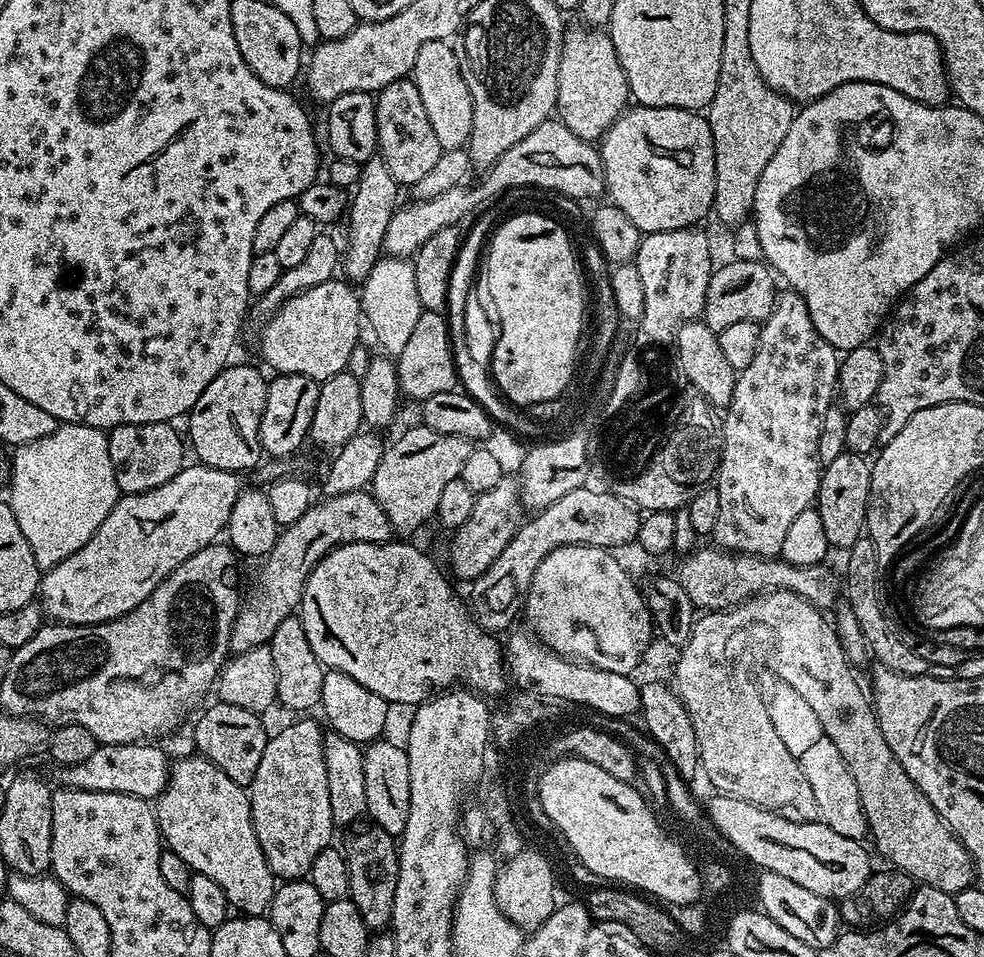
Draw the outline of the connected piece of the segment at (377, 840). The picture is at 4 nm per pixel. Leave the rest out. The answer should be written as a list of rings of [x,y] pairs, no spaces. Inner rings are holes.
[[[371,822],[364,823],[355,829],[357,832],[349,838],[348,848],[346,847],[350,874],[347,899],[352,900],[354,906],[358,906],[358,914],[362,914],[362,922],[366,922],[370,930],[384,930],[392,923],[394,890],[400,888],[398,886],[400,853],[397,841],[389,832]]]

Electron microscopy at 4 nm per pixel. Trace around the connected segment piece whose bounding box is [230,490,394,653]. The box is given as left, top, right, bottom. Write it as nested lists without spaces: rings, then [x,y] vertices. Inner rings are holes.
[[[371,491],[317,499],[310,506],[310,510],[306,510],[306,514],[298,518],[298,522],[287,525],[281,531],[268,555],[263,557],[261,564],[264,565],[256,576],[256,592],[253,597],[243,597],[240,610],[236,613],[236,621],[232,627],[231,651],[245,652],[271,641],[282,618],[293,615],[299,609],[304,583],[306,578],[310,578],[314,566],[318,566],[318,562],[322,562],[322,558],[330,554],[333,548],[358,542],[387,544],[393,536],[394,529],[390,518],[386,518],[386,510],[378,506]]]

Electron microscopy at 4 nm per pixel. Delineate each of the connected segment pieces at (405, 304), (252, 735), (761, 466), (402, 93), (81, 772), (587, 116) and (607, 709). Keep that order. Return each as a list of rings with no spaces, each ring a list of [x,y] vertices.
[[[382,256],[362,282],[360,297],[361,313],[383,347],[381,349],[392,356],[400,355],[423,312],[411,261],[405,257]]]
[[[213,702],[196,720],[196,729],[192,732],[196,739],[195,751],[205,760],[214,762],[214,766],[218,766],[218,770],[222,770],[222,774],[226,774],[226,778],[230,778],[235,784],[248,786],[257,773],[270,737],[269,730],[264,729],[260,720],[263,719],[257,713],[242,710],[242,706]]]
[[[791,290],[781,291],[777,297],[774,310],[759,325],[760,337],[754,358],[750,358],[750,366],[742,370],[736,377],[734,394],[730,398],[726,411],[722,416],[724,425],[724,449],[720,455],[720,468],[714,477],[714,487],[718,490],[718,526],[714,533],[714,540],[719,547],[730,552],[745,552],[747,556],[774,556],[779,557],[782,542],[786,539],[789,527],[794,523],[794,518],[802,514],[802,510],[813,507],[816,495],[820,489],[820,473],[822,465],[818,458],[818,434],[822,430],[822,418],[826,418],[826,410],[833,407],[834,393],[838,388],[840,379],[840,361],[836,349],[814,330],[814,322],[810,312],[806,309],[805,300]]]
[[[412,78],[395,80],[390,86],[375,93],[376,121],[378,122],[378,155],[386,162],[386,170],[394,174],[397,184],[410,186],[419,182],[429,170],[434,170],[441,147],[422,104],[418,86]]]
[[[152,742],[138,744],[101,744],[94,754],[86,758],[86,762],[78,762],[78,766],[60,768],[60,784],[78,790],[98,790],[99,792],[117,792],[130,794],[143,800],[151,801],[159,797],[168,784],[170,759]]]
[[[569,27],[564,33],[560,47],[555,111],[559,120],[574,134],[578,134],[578,138],[596,142],[608,133],[610,125],[629,107],[630,93],[611,36],[604,30],[579,27]]]
[[[513,627],[507,633],[508,644],[506,640],[506,668],[511,679],[512,676],[516,679],[517,689],[550,694],[568,701],[572,706],[585,704],[604,716],[632,716],[640,712],[640,690],[631,675],[614,674],[610,670],[562,656],[546,647],[535,632],[524,628]]]

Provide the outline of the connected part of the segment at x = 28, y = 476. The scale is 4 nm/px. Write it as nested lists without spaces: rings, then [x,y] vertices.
[[[61,423],[54,434],[19,445],[13,452],[12,485],[6,502],[18,522],[18,530],[34,550],[34,562],[41,570],[47,570],[70,558],[74,550],[82,550],[120,501],[122,493],[114,478],[108,438],[102,428]]]

